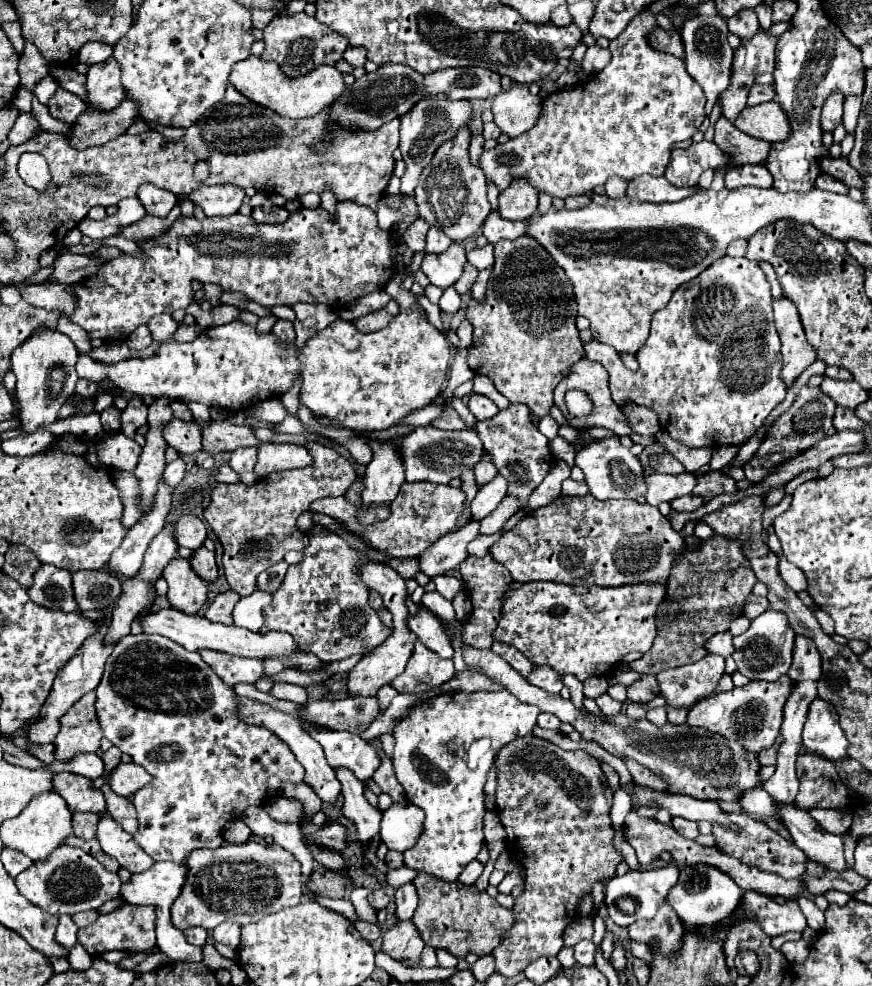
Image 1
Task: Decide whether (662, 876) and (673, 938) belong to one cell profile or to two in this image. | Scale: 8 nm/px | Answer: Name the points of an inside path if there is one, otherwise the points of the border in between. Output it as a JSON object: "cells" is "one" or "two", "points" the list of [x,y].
{"cells":"two","points":[[628,928],[635,921],[652,919],[657,914],[657,911],[659,911],[659,907],[667,902]]}

